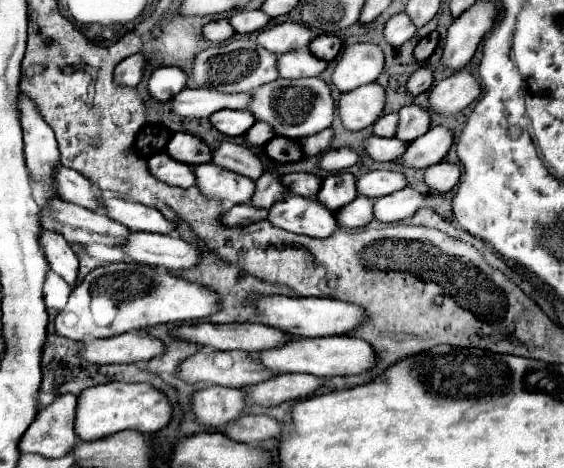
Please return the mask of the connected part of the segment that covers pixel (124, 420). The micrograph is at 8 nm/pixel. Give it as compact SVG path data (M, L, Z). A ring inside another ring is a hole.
M110 382L84 390L78 396L76 410L76 434L80 440L100 440L102 436L112 436L120 430L138 430L138 432L160 432L172 420L172 404L164 392L156 390L150 384L126 384Z

